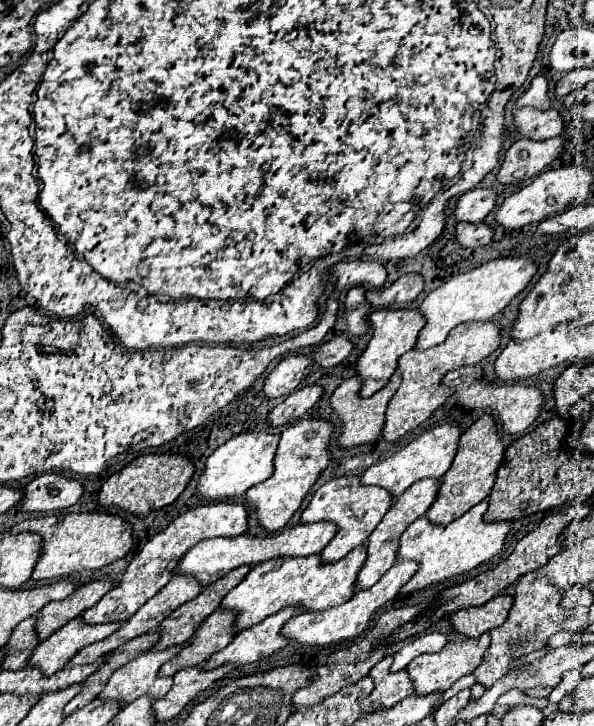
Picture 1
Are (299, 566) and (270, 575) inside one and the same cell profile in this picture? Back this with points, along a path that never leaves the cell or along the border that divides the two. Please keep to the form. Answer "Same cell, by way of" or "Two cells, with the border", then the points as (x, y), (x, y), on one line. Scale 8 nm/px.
Same cell, by way of (284, 571)

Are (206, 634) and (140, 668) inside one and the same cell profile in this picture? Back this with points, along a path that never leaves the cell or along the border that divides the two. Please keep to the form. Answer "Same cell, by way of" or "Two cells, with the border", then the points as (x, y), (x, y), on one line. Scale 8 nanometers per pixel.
Two cells, with the border (173, 678), (161, 677), (159, 671), (167, 661), (176, 657), (185, 645)

